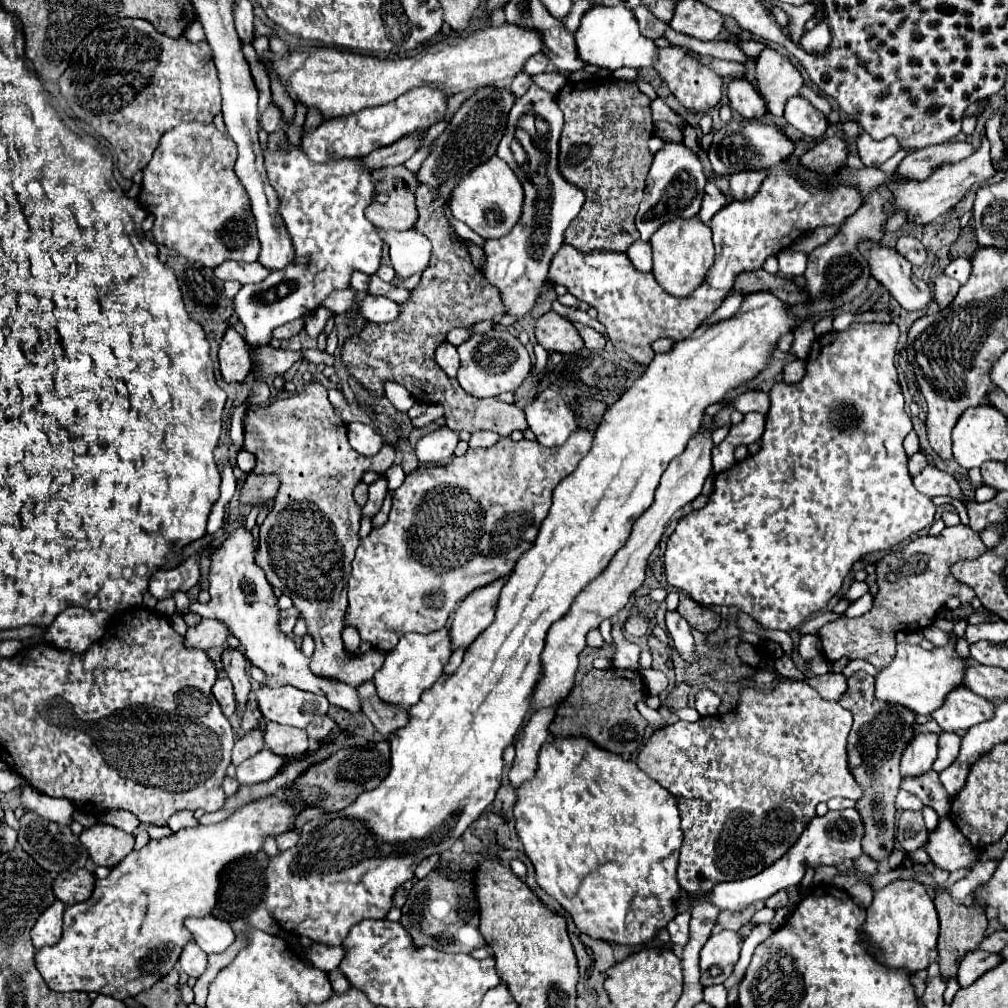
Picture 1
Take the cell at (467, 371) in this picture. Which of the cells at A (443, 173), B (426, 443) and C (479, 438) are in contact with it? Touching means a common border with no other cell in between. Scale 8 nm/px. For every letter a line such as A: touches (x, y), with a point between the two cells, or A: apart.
A: touches (469, 393)
B: apart
C: apart

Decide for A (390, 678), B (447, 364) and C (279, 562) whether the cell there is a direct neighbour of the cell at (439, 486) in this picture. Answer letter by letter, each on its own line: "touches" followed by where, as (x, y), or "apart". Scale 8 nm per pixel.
A: touches (415, 632)
B: apart
C: touches (347, 583)

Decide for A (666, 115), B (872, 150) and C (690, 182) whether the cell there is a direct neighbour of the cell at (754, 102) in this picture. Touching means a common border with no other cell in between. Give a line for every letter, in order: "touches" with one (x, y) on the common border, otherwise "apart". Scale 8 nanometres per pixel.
A: apart
B: apart
C: apart

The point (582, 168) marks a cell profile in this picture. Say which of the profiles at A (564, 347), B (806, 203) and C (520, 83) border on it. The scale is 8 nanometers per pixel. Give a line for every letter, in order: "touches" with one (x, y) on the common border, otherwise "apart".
A: apart
B: touches (593, 250)
C: apart

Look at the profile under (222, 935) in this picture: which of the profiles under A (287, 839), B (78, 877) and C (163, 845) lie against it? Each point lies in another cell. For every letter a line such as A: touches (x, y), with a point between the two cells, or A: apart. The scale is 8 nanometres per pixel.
A: apart
B: apart
C: touches (192, 917)

